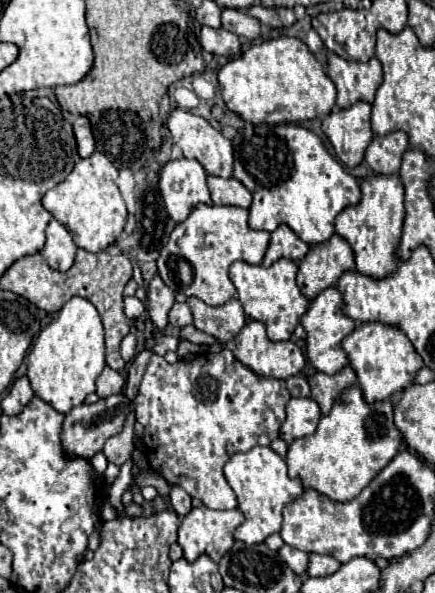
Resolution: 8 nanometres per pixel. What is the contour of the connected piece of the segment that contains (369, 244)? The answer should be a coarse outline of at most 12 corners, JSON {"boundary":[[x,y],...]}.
{"boundary":[[371,174],[337,214],[357,270],[389,274],[405,218],[401,178]]}

